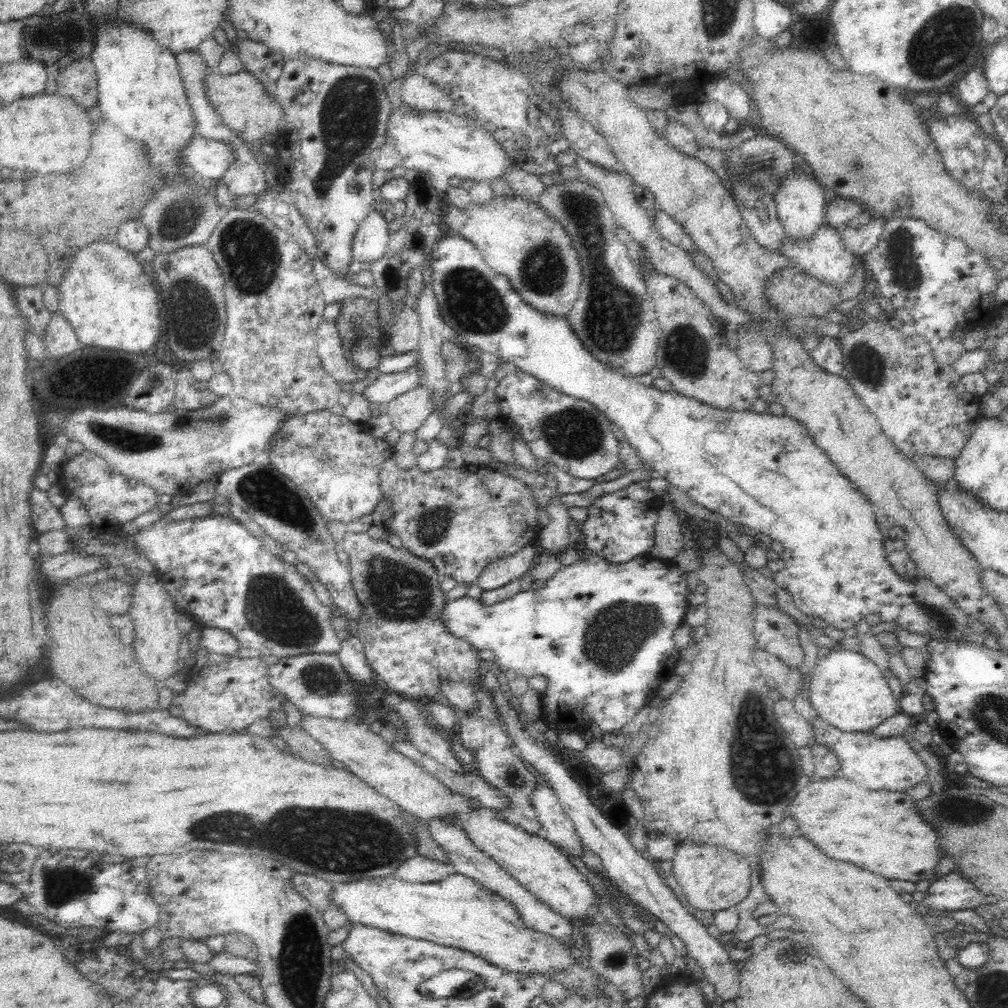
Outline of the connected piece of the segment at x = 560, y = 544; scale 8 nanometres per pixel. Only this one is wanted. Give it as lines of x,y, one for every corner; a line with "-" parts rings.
554,492
547,500
547,513
550,517
548,526
544,526
538,536
538,548
542,552
558,555
564,550
572,547
568,539
568,528
570,516
568,507
562,503
561,496

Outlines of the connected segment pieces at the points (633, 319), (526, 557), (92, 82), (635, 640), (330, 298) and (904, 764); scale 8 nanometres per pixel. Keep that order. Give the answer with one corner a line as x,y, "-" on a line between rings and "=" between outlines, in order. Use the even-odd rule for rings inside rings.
579,178
568,179
564,184
548,186
538,198
538,205
567,230
582,262
582,284
576,302
565,317
584,347
610,368
620,369
626,375
639,377
657,366
655,355
660,338
660,323
656,307
648,296
641,270
626,244
618,240
614,230
618,228
614,213
601,192
=
528,545
512,556
500,558
484,568
476,585
486,590
496,590
516,579
527,580
527,574
533,567
538,549
=
80,57
69,62
58,73
57,91
74,99
77,104
89,110
97,105
97,72
90,58
=
586,549
579,552
578,560
575,560
568,566
563,566
543,584
526,584
523,590
513,598
488,606
469,597
458,598
457,600
447,602
442,610
442,621
446,625
446,631
456,638
463,638
466,642
478,651
490,650
494,656
494,670
516,672
520,676
532,678
532,676
545,676
548,680
547,687
539,695
541,708
541,719
548,723
548,726
560,731
575,731
581,733
589,726
596,724
598,728
605,733
615,733
629,724
637,714
638,710
648,705
659,692
660,686
663,686
669,678
673,676
675,668
680,662
680,651
674,643
674,631
685,622
685,615
688,607
688,584
686,573
671,560
656,559
646,554
633,558
628,562
616,563
608,562
605,558
600,558
594,552
=
318,256
312,258
312,264
318,286
320,286
323,292
326,304
362,296
362,290
364,290
362,286
355,285
346,278
336,276
330,268
318,259
=
830,725
818,738
838,757
840,775
854,781
860,787
868,790
904,792
927,779
926,764
903,736
880,738
872,735
872,732
846,733

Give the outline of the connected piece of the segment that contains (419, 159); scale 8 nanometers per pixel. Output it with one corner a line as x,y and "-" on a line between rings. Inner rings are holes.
401,105
392,112
387,137
400,154
399,171
418,170
430,174
433,188
441,195
452,183
460,184
464,180
470,180
472,185
481,181
492,183
516,168
500,142
482,125
452,111
427,112

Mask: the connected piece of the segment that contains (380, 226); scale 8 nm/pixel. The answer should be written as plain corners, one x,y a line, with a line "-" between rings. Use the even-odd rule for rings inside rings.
380,211
368,214
358,226
353,238
353,261
374,263
381,260
386,253
390,232
388,221

